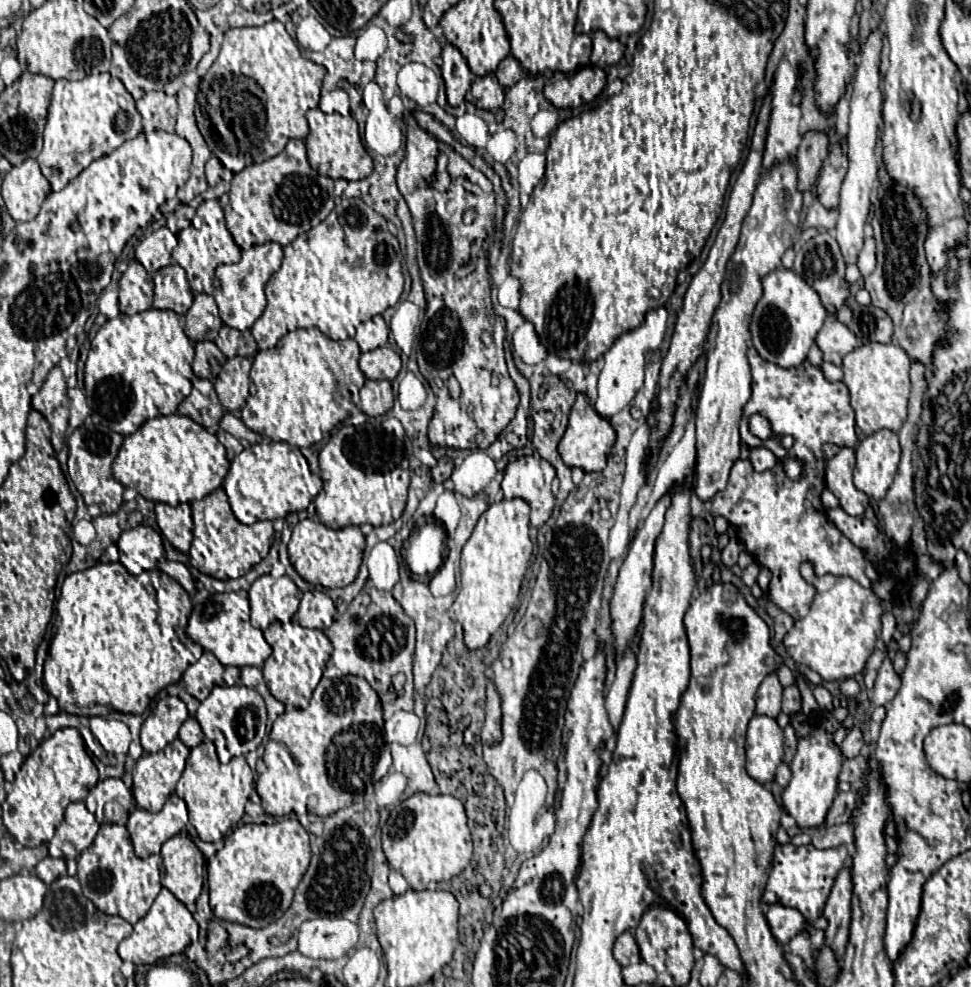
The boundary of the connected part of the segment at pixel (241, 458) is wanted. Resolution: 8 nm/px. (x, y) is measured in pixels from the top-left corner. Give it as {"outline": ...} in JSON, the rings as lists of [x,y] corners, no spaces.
{"outline":[[[283,441],[251,445],[233,459],[231,469],[223,481],[223,489],[229,497],[233,513],[245,525],[261,519],[273,521],[289,513],[303,511],[322,487],[322,479],[310,470],[308,461],[299,449]]]}

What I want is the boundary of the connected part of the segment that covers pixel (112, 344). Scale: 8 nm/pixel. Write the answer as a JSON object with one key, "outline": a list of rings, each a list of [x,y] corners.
{"outline":[[[147,309],[137,315],[109,319],[91,341],[89,357],[85,363],[85,397],[87,405],[99,415],[105,425],[121,435],[135,433],[147,419],[155,415],[173,415],[179,403],[191,393],[191,361],[193,341],[184,333],[185,316],[171,311]]]}

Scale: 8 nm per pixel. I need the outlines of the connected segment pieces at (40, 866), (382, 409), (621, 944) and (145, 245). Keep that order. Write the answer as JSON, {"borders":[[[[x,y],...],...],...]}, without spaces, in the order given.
{"borders":[[[[45,857],[43,861],[37,863],[35,871],[37,871],[37,877],[39,877],[45,885],[51,885],[55,879],[59,879],[59,877],[63,877],[63,875],[67,873],[67,867],[65,867],[65,861],[63,861],[63,859]]],[[[365,381],[363,389],[359,391],[359,407],[365,415],[377,417],[385,415],[393,407],[393,391],[389,381]]],[[[629,931],[621,933],[615,941],[615,947],[613,947],[613,957],[619,965],[631,965],[631,963],[639,963],[641,957],[639,957],[639,947],[633,939],[633,935]]],[[[166,226],[145,237],[137,249],[135,249],[135,259],[149,271],[159,271],[161,267],[171,263],[171,253],[177,246],[177,236]]]]}

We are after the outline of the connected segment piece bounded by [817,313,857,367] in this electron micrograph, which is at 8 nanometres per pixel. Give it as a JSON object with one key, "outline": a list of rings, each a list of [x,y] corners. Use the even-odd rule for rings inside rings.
{"outline":[[[829,313],[817,335],[817,345],[821,347],[825,361],[841,367],[843,357],[857,347],[857,337],[841,321],[837,321],[833,313]]]}

